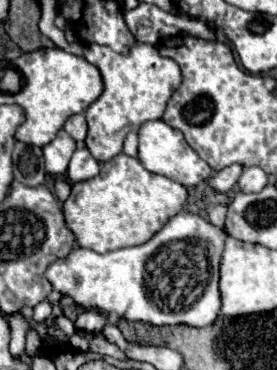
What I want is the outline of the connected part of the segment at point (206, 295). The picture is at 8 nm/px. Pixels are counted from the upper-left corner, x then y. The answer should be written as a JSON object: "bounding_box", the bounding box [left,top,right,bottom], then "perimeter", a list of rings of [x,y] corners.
{"bounding_box":[46,212,226,326],"perimeter":[[[180,212],[174,218],[168,220],[168,224],[156,232],[146,244],[132,246],[132,248],[120,248],[106,254],[98,254],[88,248],[74,248],[66,258],[56,260],[50,264],[46,278],[64,296],[70,296],[78,306],[90,310],[98,310],[104,316],[110,316],[116,312],[118,318],[126,320],[140,320],[154,326],[210,326],[218,312],[220,312],[220,290],[218,290],[218,272],[220,272],[220,256],[224,248],[226,232],[218,230],[204,218]]]}

